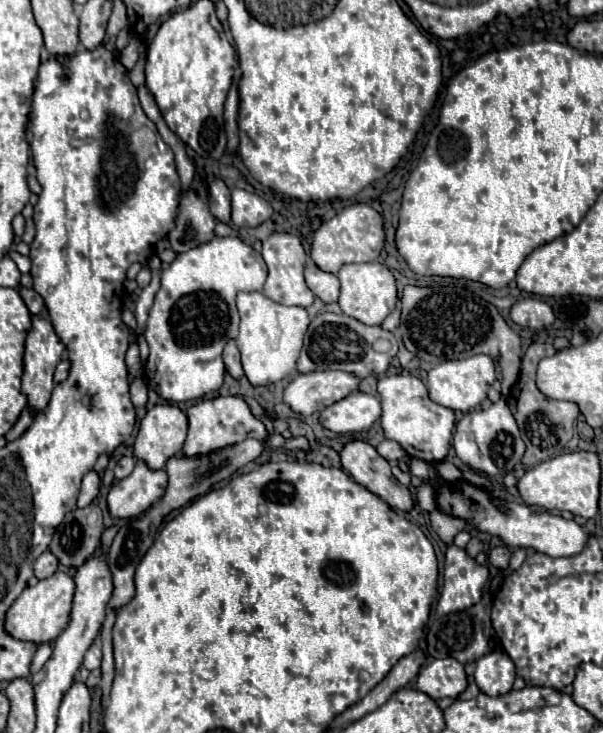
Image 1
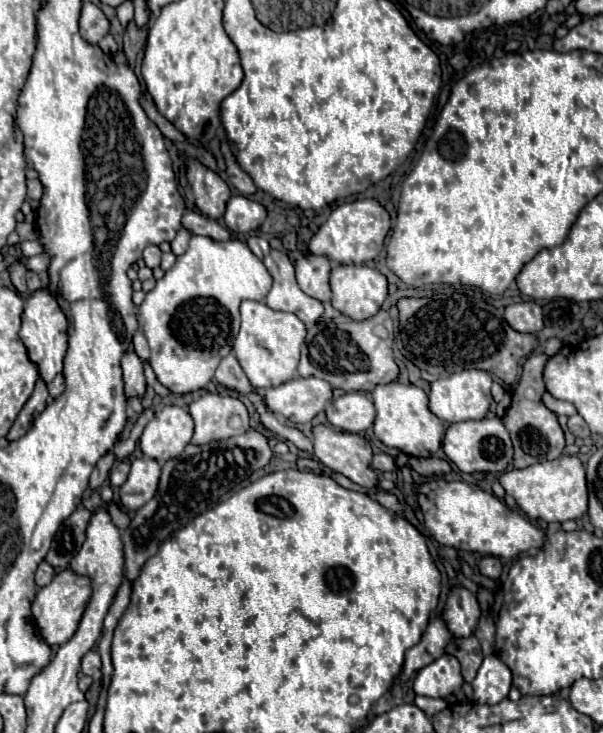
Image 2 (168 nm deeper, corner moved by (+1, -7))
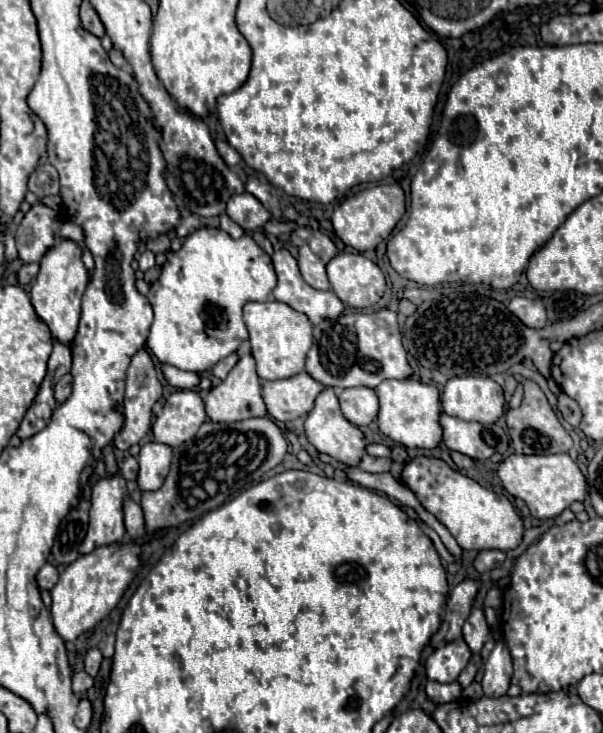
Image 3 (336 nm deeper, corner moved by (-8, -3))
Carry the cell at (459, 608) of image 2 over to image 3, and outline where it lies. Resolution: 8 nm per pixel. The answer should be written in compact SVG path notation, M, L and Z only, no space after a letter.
M473 608L465 626L463 626L463 638L465 638L467 646L471 648L471 652L481 652L483 644L487 642L487 636L489 636L489 628L487 628L483 610Z

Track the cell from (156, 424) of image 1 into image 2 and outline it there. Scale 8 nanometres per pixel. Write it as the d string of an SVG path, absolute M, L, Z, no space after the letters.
M170 404L156 412L156 416L146 424L140 436L140 448L144 456L164 464L168 458L174 458L186 448L192 440L192 432L194 422L188 410Z

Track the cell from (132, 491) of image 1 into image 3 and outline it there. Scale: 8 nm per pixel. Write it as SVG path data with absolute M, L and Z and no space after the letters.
M147 442L141 446L139 458L137 458L139 460L137 484L139 484L141 492L161 488L165 476L169 474L171 454L173 454L173 450L159 442Z

